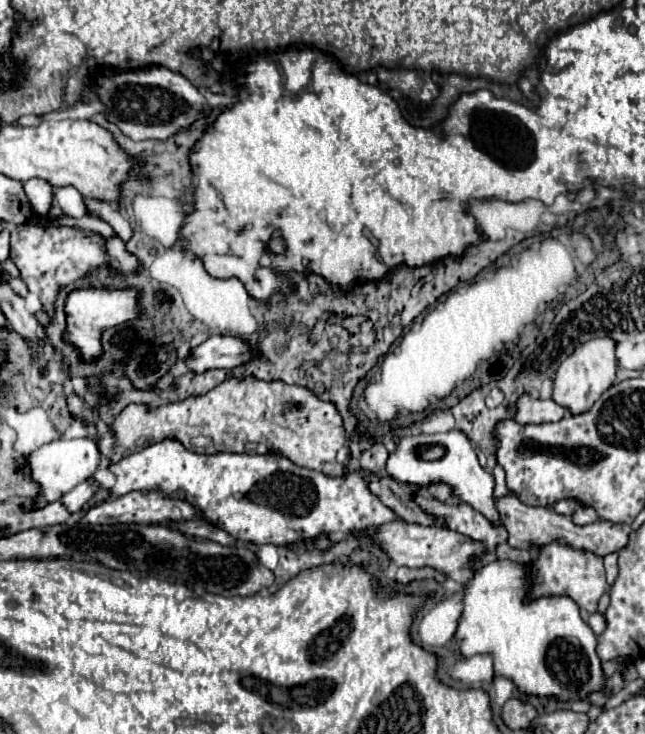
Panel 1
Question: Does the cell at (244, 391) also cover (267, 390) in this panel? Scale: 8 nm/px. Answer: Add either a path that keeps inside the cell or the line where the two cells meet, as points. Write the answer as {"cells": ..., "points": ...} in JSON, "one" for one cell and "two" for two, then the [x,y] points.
{"cells":"one","points":[[243,386]]}

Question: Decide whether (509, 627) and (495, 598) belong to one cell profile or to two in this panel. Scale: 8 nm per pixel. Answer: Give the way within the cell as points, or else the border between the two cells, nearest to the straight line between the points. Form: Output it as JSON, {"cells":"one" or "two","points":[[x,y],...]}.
{"cells":"one","points":[[502,613]]}

